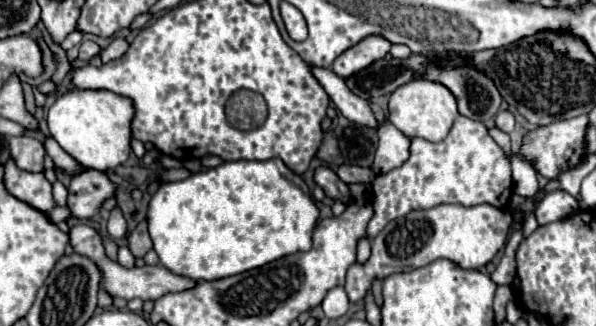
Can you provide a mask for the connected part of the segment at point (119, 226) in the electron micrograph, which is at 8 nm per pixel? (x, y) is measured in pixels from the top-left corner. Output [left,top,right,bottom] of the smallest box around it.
[108,206,126,238]

